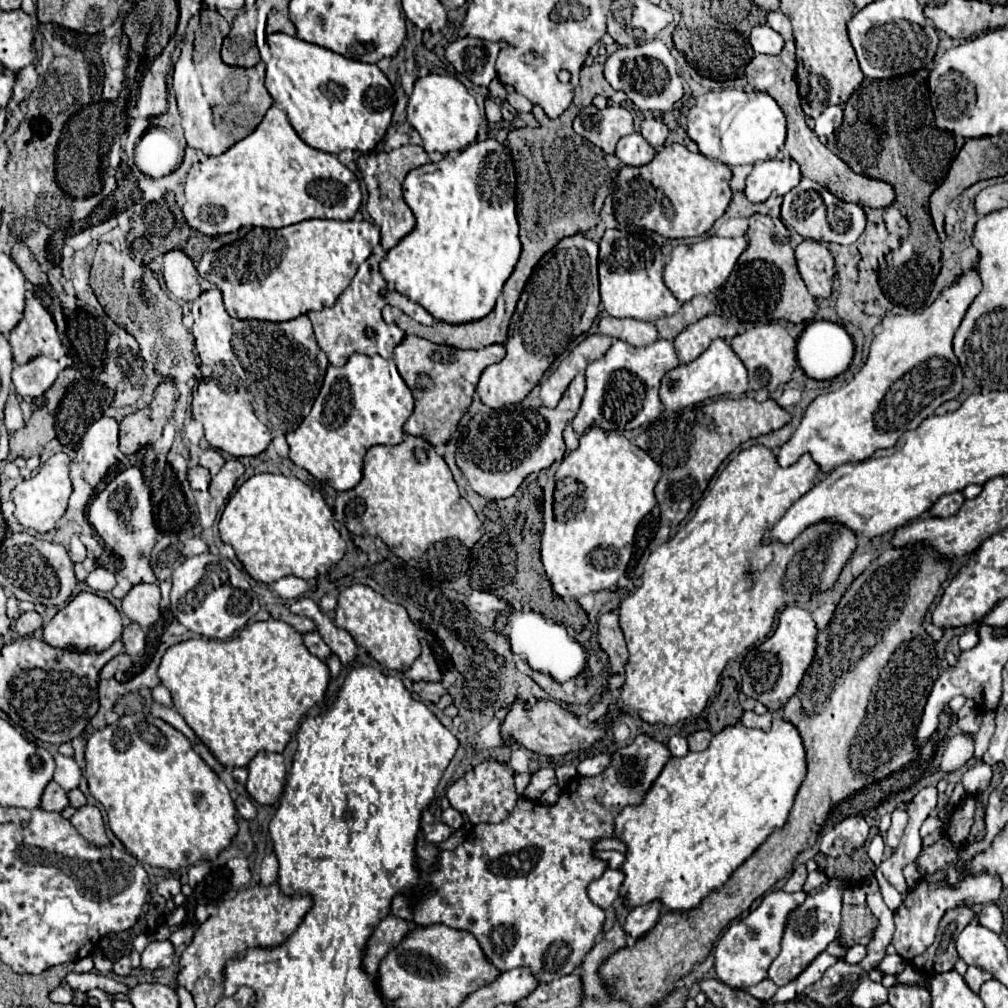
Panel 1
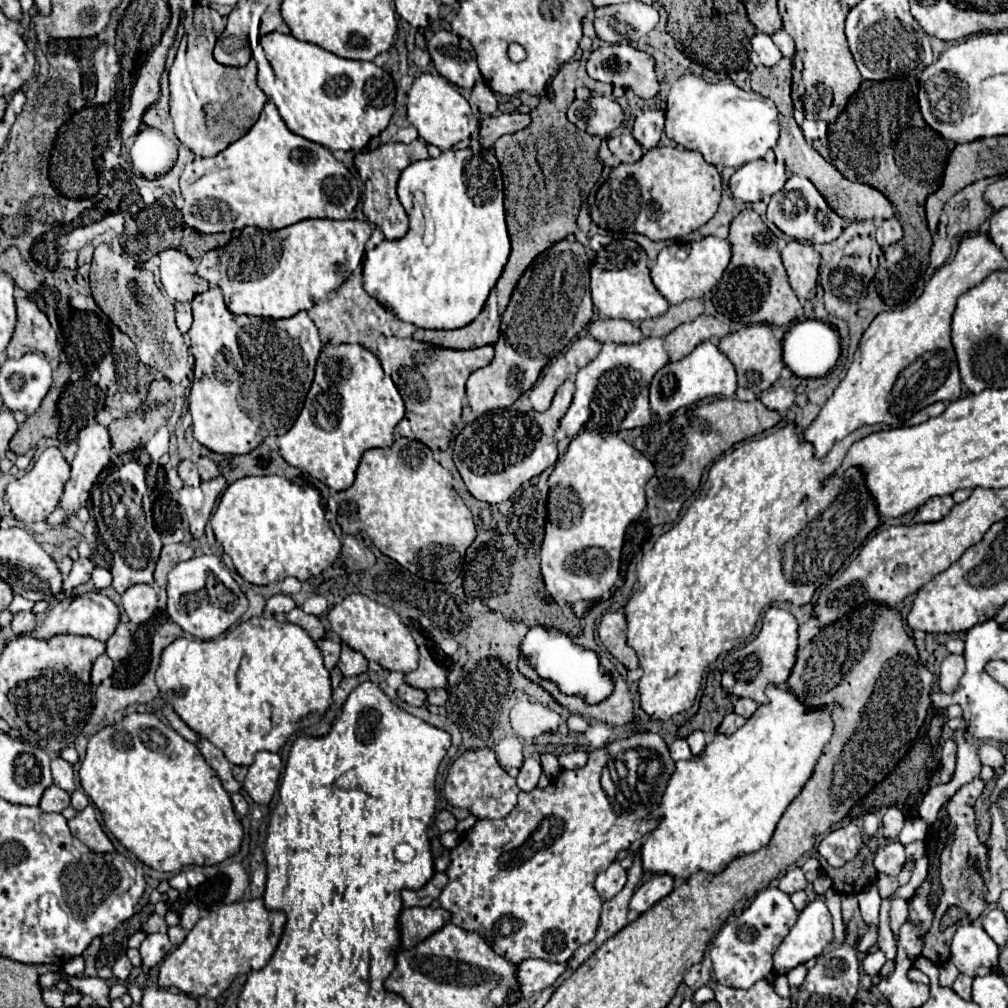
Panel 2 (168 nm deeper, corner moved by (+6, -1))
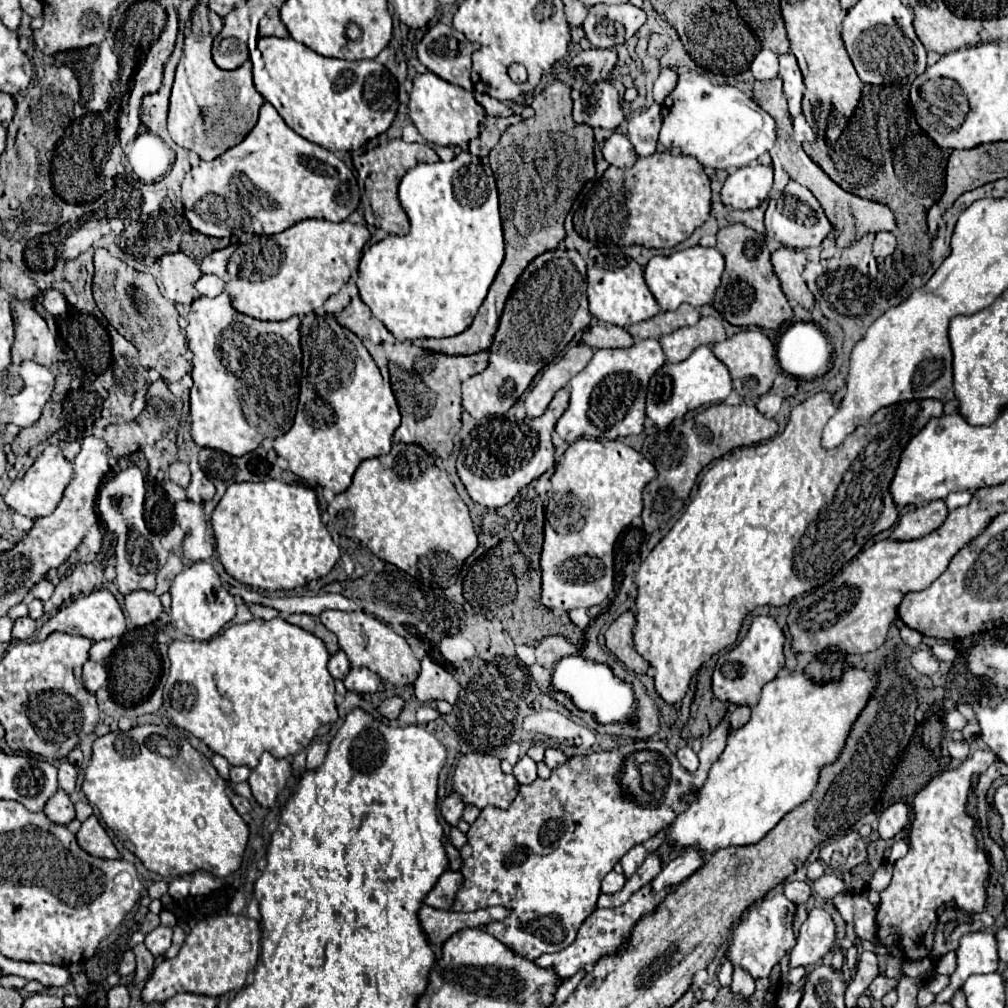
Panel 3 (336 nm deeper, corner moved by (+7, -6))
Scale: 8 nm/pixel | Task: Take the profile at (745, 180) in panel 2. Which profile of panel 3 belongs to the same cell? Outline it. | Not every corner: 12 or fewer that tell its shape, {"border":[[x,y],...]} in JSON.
{"border":[[745,165],[729,173],[721,201],[755,209],[771,193],[773,169]]}

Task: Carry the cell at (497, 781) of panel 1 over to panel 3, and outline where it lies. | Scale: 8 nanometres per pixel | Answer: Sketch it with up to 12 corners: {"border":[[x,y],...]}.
{"border":[[467,753],[453,789],[467,805],[507,809],[519,791],[497,757]]}

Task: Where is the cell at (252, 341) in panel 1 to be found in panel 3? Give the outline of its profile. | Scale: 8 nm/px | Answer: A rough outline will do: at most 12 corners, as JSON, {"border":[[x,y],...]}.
{"border":[[195,299],[191,437],[235,457],[293,425],[299,317]]}

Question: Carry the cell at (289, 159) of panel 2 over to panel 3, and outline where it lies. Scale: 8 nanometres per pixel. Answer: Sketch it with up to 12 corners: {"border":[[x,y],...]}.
{"border":[[271,103],[189,171],[203,235],[345,221],[359,187]]}

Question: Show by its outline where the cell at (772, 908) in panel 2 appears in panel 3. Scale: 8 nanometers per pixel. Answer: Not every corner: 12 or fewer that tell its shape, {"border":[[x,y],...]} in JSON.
{"border":[[757,901],[733,931],[727,957],[769,977],[791,947],[795,903]]}

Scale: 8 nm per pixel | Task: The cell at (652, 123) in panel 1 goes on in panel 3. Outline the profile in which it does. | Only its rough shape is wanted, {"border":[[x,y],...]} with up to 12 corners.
{"border":[[661,107],[635,113],[627,137],[637,155],[653,155]]}

